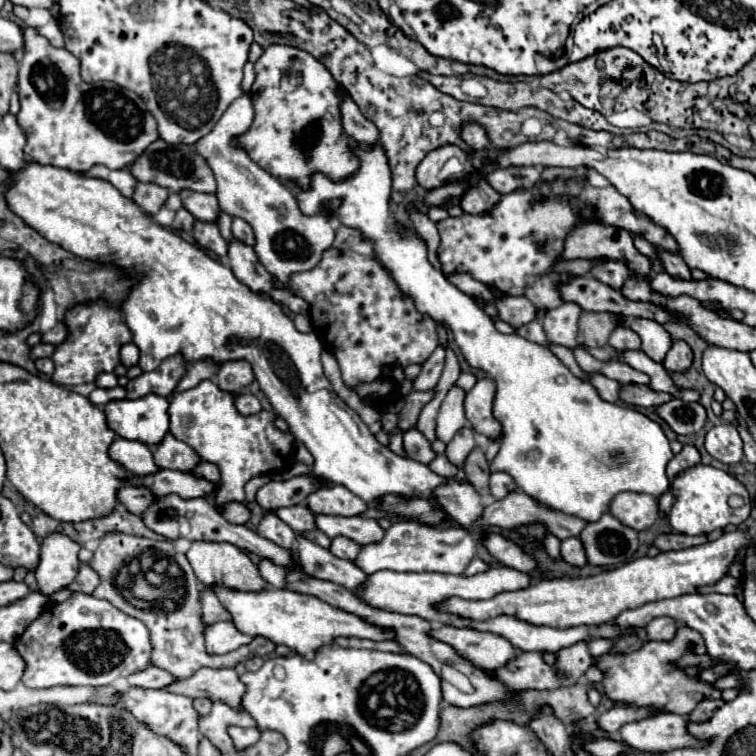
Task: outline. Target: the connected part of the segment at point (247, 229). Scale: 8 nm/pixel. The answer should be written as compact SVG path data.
M239 217L233 219L233 235L235 235L237 241L241 241L241 243L245 243L245 245L251 245L251 247L255 245L255 235L253 235L251 225L249 225L247 221L239 219Z

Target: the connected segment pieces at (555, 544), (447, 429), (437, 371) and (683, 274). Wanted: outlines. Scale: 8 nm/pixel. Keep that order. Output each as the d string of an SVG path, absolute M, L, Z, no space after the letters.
M547 535L545 539L543 539L543 543L545 543L545 551L549 553L549 557L553 559L553 561L557 561L561 555L559 555L559 539L557 537L553 537L553 535Z
M453 385L441 403L439 417L437 417L437 439L441 439L443 443L449 443L453 435L459 429L463 429L467 423L463 401L465 401L465 391Z
M437 347L433 351L433 355L421 365L421 373L413 381L413 389L415 391L431 391L435 387L435 383L439 381L443 363L445 363L445 349Z
M659 251L659 257L663 261L663 267L665 271L675 277L675 279L681 279L681 281L691 281L691 271L689 267L685 265L683 257L681 255L675 255L675 253L665 253L665 251Z

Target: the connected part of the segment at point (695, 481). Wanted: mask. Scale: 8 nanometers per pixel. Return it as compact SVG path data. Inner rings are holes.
M699 463L697 467L691 467L685 473L681 473L681 477L677 477L677 481L671 483L671 487L675 491L677 501L669 513L669 521L671 521L671 527L679 533L707 535L711 531L723 529L725 525L741 525L749 517L751 509L749 509L749 493L745 485L741 485L735 477L715 467L707 467ZM731 495L741 495L745 499L745 507L739 507L739 509L729 507Z

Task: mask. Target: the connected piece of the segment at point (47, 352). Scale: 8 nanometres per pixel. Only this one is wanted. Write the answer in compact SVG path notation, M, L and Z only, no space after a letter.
M39 343L35 347L31 347L31 359L41 359L41 357L51 357L55 351L55 345L49 343Z

